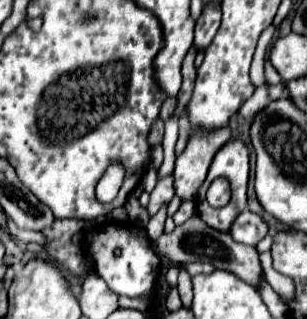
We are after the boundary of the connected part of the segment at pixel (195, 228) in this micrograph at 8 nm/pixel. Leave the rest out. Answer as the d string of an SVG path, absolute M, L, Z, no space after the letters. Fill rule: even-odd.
M191 217L183 225L177 225L173 233L163 234L154 242L154 248L160 257L167 255L171 261L177 261L177 263L209 261L217 269L225 269L225 271L229 269L231 273L235 273L237 277L241 277L243 281L247 281L247 283L251 283L255 287L257 287L259 279L263 277L263 271L261 271L255 247L241 245L241 243L233 241L233 237L229 233L221 233L217 229L209 229L209 225L205 225L201 221L201 217Z

